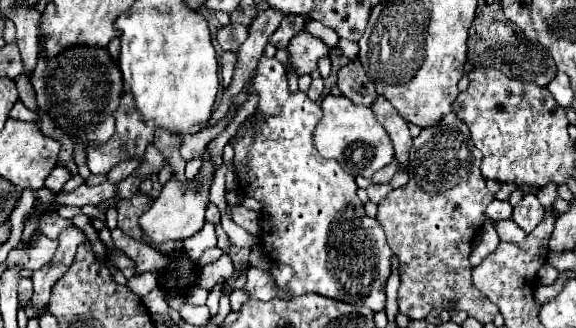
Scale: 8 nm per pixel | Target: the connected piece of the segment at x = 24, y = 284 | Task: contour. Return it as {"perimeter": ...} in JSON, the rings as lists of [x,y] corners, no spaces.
{"perimeter":[[[20,279],[20,285],[18,285],[18,299],[20,303],[26,307],[32,299],[32,279]]]}

